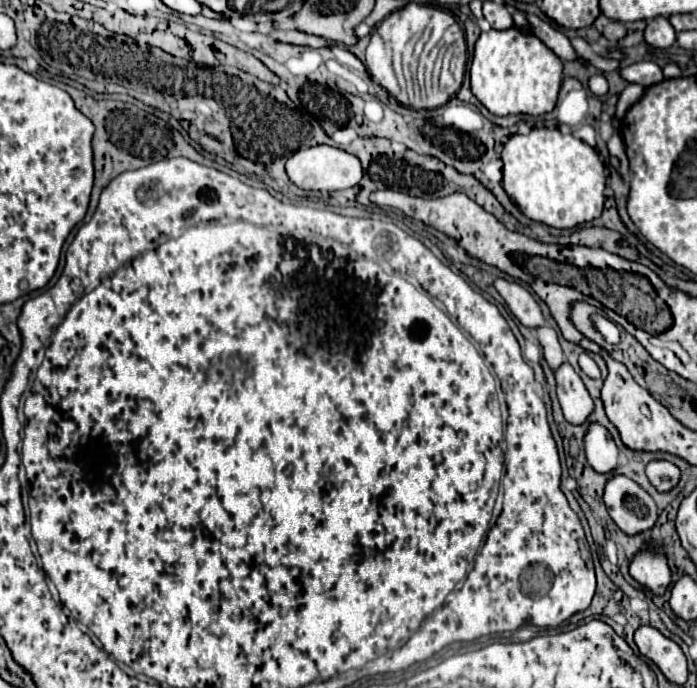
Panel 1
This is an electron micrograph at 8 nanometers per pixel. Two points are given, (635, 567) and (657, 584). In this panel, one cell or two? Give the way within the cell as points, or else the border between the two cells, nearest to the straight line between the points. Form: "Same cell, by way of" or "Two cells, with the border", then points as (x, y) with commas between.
Same cell, by way of (645, 565)

